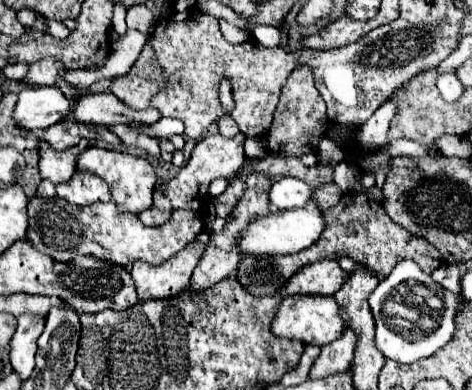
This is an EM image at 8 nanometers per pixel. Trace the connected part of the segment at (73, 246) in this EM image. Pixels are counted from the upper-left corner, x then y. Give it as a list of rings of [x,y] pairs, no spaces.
[[[32,198],[28,202],[28,218],[30,226],[26,240],[56,262],[72,262],[76,256],[94,256],[96,260],[118,266],[128,266],[136,260],[158,266],[176,256],[204,230],[200,212],[176,210],[160,228],[142,228],[136,214],[118,216],[116,204],[112,202],[74,206],[60,198]]]

